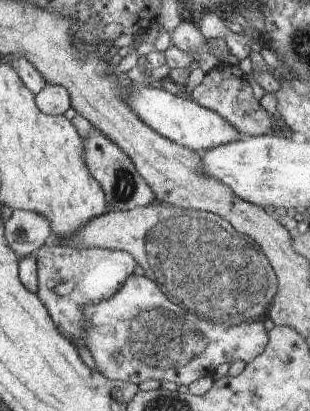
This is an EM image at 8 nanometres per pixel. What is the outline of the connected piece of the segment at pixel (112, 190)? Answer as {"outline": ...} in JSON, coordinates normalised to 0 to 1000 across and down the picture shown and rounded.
{"outline":[[[300,307],[287,328],[268,341],[268,353],[274,353],[274,397],[294,416],[294,426],[326,445],[342,472],[345,496],[358,509],[429,511],[442,504],[471,504],[506,489],[497,462],[448,423],[432,394],[339,324]]]}

